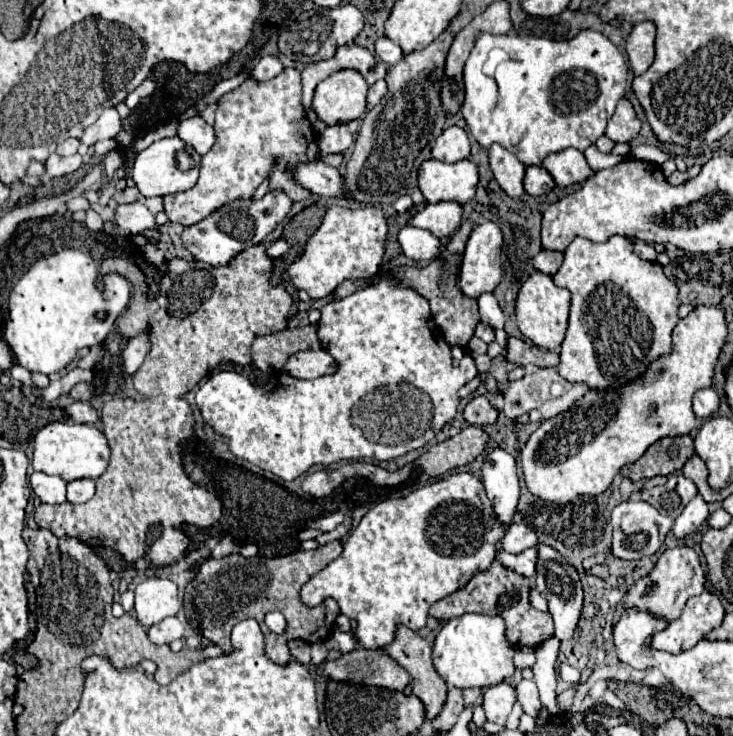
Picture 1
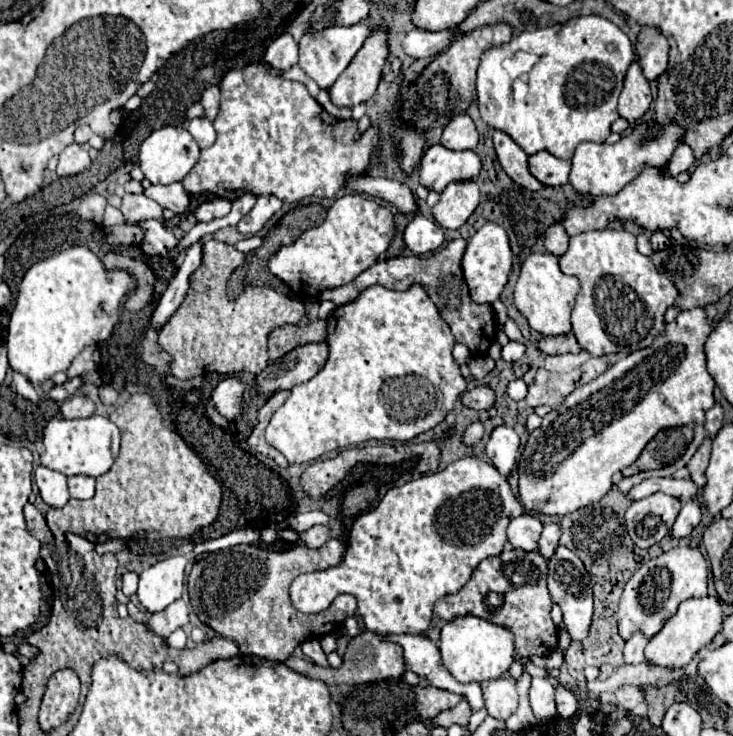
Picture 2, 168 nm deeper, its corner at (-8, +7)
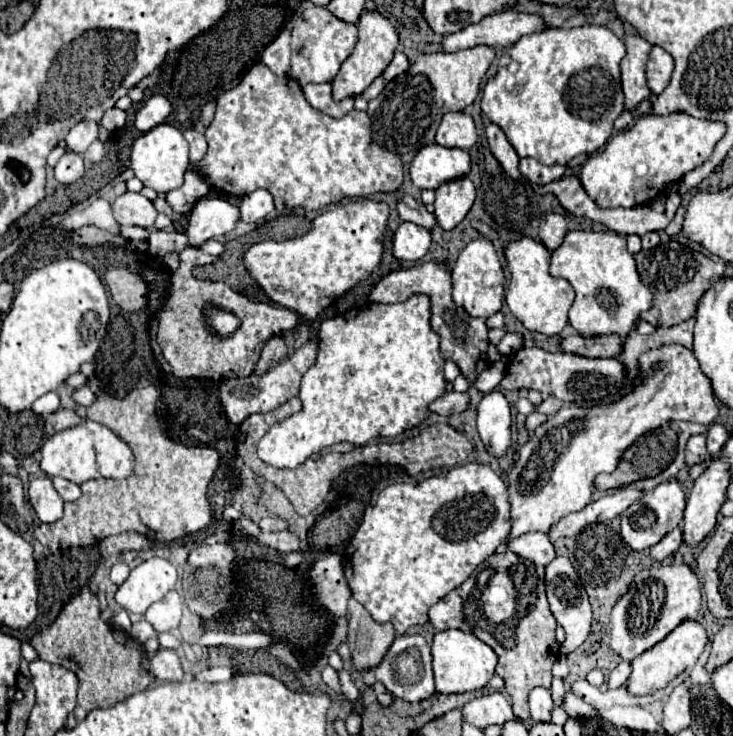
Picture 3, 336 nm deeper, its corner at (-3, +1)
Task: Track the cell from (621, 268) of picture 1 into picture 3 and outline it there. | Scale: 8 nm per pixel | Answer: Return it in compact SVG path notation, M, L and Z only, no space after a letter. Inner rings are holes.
M567 231L563 243L553 251L549 271L553 277L565 277L573 285L575 301L569 309L569 323L585 337L599 333L629 335L639 313L653 305L651 291L639 281L625 237L615 231Z

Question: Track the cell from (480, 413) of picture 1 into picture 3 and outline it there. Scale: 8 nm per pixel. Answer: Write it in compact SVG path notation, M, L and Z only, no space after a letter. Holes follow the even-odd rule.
M447 391L443 397L437 397L435 401L429 403L429 411L439 413L439 415L455 415L465 411L469 405L469 395L467 393L457 393L457 391Z

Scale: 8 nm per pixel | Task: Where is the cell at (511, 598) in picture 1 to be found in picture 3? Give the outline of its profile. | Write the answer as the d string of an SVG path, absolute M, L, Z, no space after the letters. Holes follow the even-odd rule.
M511 551L493 553L465 583L429 609L429 621L437 631L471 631L495 651L499 659L495 673L503 677L505 691L513 701L513 713L517 717L523 719L529 715L527 697L533 687L551 689L551 667L559 657L559 643L555 641L557 623L545 597L543 567L537 567Z

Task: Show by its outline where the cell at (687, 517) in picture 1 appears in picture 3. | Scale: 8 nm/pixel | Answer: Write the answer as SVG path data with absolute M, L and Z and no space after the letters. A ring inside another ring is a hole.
M679 525L671 533L667 533L657 545L653 545L651 551L649 551L649 555L651 555L653 561L661 563L661 561L669 559L679 549L681 543L683 543L683 533L681 533L681 525Z

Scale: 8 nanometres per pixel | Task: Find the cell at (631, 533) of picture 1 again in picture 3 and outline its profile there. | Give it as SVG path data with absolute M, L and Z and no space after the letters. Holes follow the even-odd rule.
M673 479L673 481L659 483L649 493L643 493L643 497L639 501L635 501L621 515L621 537L635 551L649 549L651 545L659 543L669 531L673 531L681 523L683 511L685 511L685 491L683 491L681 481Z

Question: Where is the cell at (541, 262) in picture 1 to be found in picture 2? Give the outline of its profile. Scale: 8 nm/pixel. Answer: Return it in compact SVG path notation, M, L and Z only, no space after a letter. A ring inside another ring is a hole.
M554 223L548 231L546 231L546 237L544 237L544 247L546 247L546 253L550 255L556 255L556 257L562 257L566 251L568 251L568 235L564 231L564 227L560 227L560 223Z

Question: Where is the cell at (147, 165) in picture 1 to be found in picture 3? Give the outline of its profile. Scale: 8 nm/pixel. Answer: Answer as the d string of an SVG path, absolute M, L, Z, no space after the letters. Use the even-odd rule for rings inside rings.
M157 125L151 131L143 133L131 147L131 169L135 177L143 181L145 187L155 189L157 193L167 193L183 185L183 175L189 167L189 145L179 129L173 125Z

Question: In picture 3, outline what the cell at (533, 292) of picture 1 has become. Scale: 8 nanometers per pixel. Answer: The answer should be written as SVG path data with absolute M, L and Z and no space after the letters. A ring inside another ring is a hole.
M519 237L515 241L509 241L503 249L507 269L511 273L511 281L505 293L505 301L511 309L511 313L529 329L543 335L557 335L563 331L563 327L569 323L567 311L571 307L571 301L575 299L575 291L571 289L571 283L567 279L555 279L549 273L549 259L551 251L533 237Z

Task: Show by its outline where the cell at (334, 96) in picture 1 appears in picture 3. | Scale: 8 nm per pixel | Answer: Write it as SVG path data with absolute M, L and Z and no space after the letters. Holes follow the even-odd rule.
M365 11L361 15L357 27L359 27L359 41L357 41L353 53L343 61L339 73L333 79L333 97L335 99L361 95L375 81L375 77L379 77L385 71L385 67L391 63L393 53L399 43L397 29L379 11Z

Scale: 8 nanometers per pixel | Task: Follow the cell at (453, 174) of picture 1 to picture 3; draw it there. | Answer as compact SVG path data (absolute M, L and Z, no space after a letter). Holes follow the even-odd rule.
M431 143L417 151L409 173L415 187L437 189L445 181L465 177L469 171L471 159L465 149Z

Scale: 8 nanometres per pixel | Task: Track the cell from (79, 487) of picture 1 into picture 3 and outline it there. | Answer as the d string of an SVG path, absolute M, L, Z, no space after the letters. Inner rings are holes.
M53 477L53 487L57 489L57 493L63 497L63 501L75 501L81 497L81 489L77 483L71 483L63 477Z

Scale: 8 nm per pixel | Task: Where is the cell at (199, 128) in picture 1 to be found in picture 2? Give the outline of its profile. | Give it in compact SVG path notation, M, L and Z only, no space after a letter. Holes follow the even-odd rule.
M206 117L188 121L188 123L186 123L186 129L192 133L192 137L198 141L198 145L200 145L202 149L214 145L214 141L216 141L216 129L214 129L212 121L206 119Z

